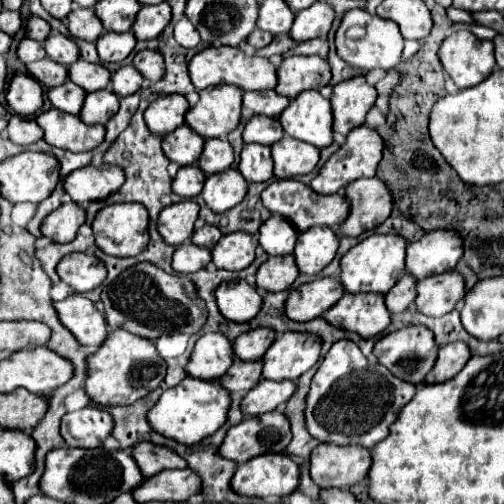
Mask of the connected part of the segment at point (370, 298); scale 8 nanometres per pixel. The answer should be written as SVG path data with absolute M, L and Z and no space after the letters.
M344 293L344 297L330 307L322 319L338 329L348 329L364 339L380 335L390 323L390 311L380 293Z

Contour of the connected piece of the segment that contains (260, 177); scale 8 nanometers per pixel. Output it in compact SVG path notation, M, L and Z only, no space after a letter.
M244 145L242 153L240 153L240 163L238 163L238 171L242 173L242 177L248 183L262 183L272 179L272 155L270 155L270 147L264 145Z

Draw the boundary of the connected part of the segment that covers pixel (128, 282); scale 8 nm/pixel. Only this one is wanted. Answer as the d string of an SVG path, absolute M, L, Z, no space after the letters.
M136 263L120 273L102 289L100 301L104 305L106 323L112 329L128 329L144 339L156 339L172 333L194 335L206 321L206 309L196 301L194 283L180 275L168 275L152 263Z

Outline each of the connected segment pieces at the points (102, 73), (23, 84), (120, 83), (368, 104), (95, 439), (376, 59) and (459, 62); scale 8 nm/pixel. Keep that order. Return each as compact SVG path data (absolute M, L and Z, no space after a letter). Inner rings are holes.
M78 59L68 67L68 79L80 85L86 93L90 93L90 91L100 91L108 87L110 71L104 65L94 65Z
M24 73L12 77L6 91L6 103L14 113L24 117L36 115L36 111L40 111L42 107L42 101L42 87L36 79Z
M126 65L112 73L112 91L118 97L128 97L142 87L142 81L144 81L142 75L132 65Z
M362 75L342 81L334 87L332 93L332 131L348 135L352 129L360 127L366 121L366 113L374 107L376 89L366 83Z
M84 407L66 413L60 419L60 433L68 447L102 447L102 441L112 431L112 417L96 407Z
M352 9L344 13L340 27L336 31L336 51L356 73L368 73L372 69L396 69L402 57L402 47L404 39L400 37L400 29L396 29L396 23L382 19L378 15L370 15L364 9ZM354 29L362 29L364 33L360 37L352 35L350 31Z
M454 31L442 41L438 59L458 89L466 89L482 83L494 71L492 51L492 41L482 41L470 31Z

